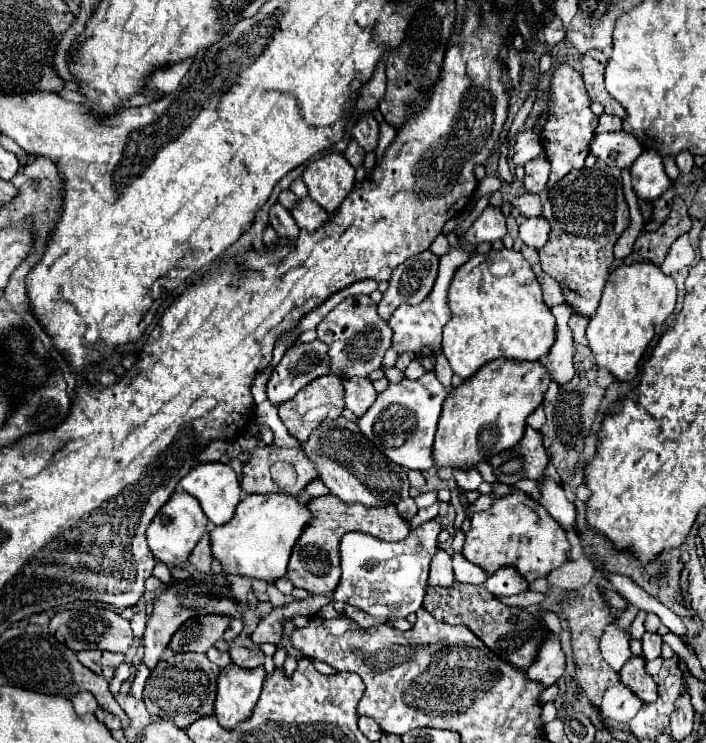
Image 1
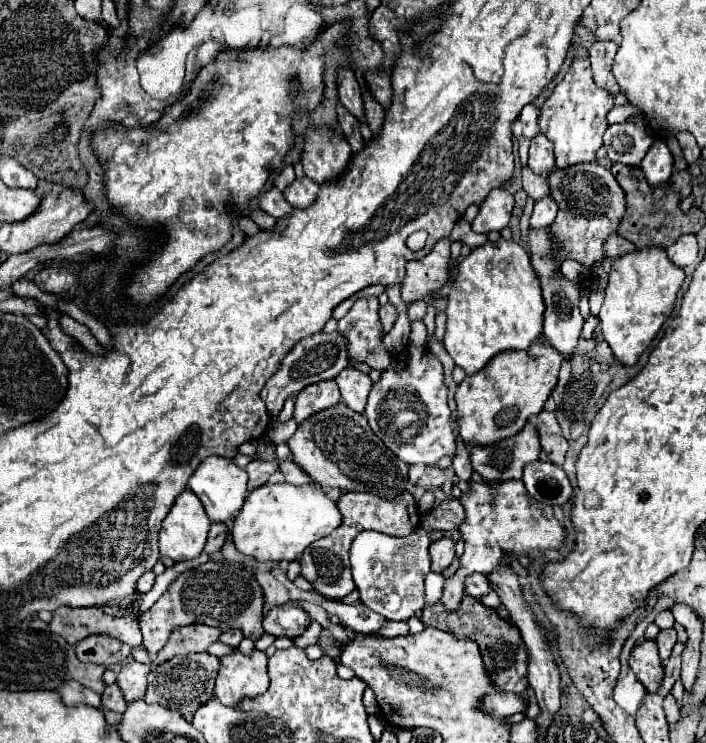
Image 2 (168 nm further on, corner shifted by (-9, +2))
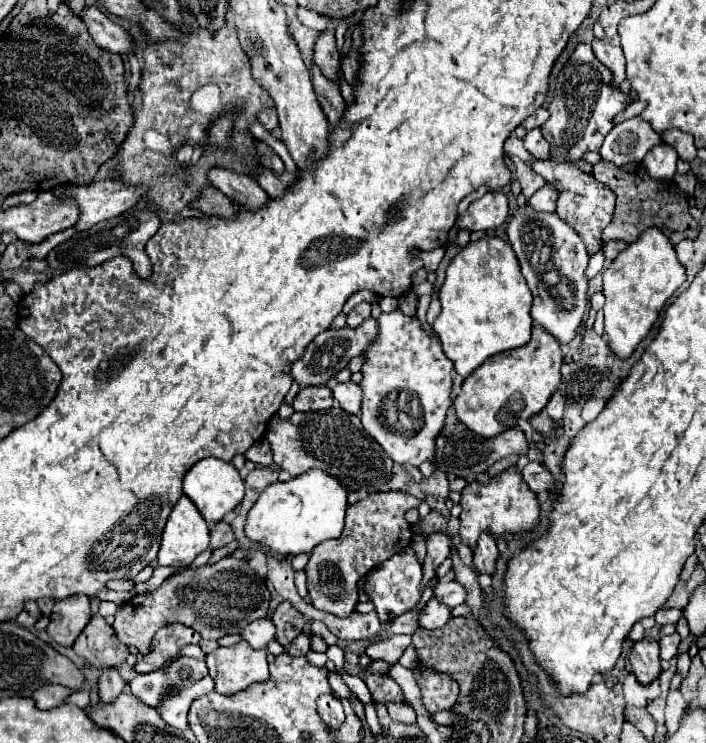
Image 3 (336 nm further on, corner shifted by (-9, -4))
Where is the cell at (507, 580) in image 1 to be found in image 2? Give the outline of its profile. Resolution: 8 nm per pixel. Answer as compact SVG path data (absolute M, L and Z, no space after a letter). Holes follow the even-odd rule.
M473 574L467 578L467 584L465 584L465 592L479 598L483 594L489 594L493 590L493 586L489 584L489 578L485 574Z

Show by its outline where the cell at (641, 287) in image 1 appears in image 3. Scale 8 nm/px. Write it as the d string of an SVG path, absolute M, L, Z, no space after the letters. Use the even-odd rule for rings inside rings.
M653 226L629 244L605 270L603 270L603 296L605 296L605 332L609 334L609 348L627 358L637 344L647 336L661 308L673 296L673 292L685 282L685 268L675 256L675 248L665 234Z

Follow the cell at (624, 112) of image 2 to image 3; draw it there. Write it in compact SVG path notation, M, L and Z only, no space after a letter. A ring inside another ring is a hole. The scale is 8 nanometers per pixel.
M636 100L631 102L629 106L627 106L627 110L623 110L621 114L617 114L617 118L615 118L615 122L623 122L623 120L627 120L627 118L633 118L633 116L639 116L641 112L645 108L645 102Z

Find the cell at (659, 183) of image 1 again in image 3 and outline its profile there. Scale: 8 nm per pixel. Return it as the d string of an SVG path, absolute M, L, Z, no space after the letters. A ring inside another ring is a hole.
M657 144L653 146L647 156L643 158L643 166L647 168L649 176L655 180L667 180L673 178L677 164L677 152L669 144Z

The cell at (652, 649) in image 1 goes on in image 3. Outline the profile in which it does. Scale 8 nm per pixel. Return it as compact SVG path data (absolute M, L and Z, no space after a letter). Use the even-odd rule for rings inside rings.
M677 632L671 634L671 636L663 636L663 638L659 640L659 646L661 646L661 658L663 658L663 660L671 660L671 658L677 654L679 642L681 642L681 638L679 638Z

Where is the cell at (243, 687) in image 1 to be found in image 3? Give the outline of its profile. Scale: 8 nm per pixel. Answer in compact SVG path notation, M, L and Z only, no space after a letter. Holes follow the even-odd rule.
M245 640L229 648L217 648L205 656L209 676L215 680L219 694L235 694L251 686L253 682L265 682L267 670L267 648L255 650Z

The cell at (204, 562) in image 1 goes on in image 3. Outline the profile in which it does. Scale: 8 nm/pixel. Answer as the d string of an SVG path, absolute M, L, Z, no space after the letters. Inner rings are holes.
M221 520L221 522L217 522L217 524L211 526L211 544L209 544L211 550L223 548L223 546L231 544L233 540L235 540L235 534L233 534L231 526L225 520Z

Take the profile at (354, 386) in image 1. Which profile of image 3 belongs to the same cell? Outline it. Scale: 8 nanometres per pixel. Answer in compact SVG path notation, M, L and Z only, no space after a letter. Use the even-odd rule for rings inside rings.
M343 382L343 384L337 384L333 388L333 398L339 402L339 406L343 410L347 410L349 414L357 414L359 412L359 406L361 406L361 388L359 384L355 382Z

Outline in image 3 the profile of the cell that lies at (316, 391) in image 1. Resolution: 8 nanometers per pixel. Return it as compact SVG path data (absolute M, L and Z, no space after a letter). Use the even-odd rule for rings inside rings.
M307 386L299 390L299 394L293 400L293 408L297 412L309 412L309 410L327 410L333 406L331 390L325 386Z

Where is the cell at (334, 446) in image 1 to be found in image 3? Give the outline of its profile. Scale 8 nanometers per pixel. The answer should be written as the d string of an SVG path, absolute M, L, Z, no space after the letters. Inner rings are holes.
M339 406L323 412L293 412L287 420L281 420L275 414L267 424L265 438L271 444L273 462L291 476L299 476L309 468L319 468L343 482L349 492L363 488L377 492L377 488L393 474L393 460L365 432L361 418L341 410Z

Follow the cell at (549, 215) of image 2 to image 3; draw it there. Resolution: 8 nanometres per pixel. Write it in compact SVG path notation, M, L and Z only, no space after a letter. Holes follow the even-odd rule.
M545 184L541 190L537 190L537 194L533 194L529 198L529 204L533 206L533 210L545 210L545 212L555 212L555 202L557 202L557 190L555 186Z

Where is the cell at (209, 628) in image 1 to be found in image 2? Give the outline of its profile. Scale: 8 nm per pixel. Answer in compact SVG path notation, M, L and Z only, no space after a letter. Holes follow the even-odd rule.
M191 624L191 626L177 628L177 630L173 630L165 648L155 656L155 662L161 664L177 654L187 656L193 652L207 652L207 648L213 642L217 642L219 636L221 636L219 628L211 628L205 624Z

